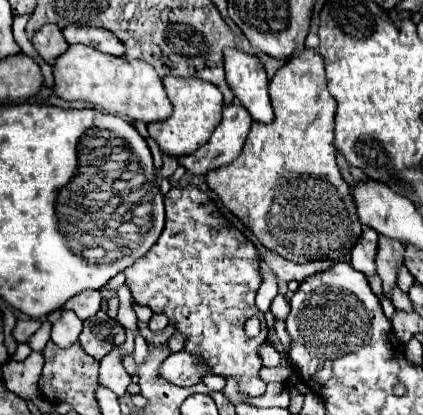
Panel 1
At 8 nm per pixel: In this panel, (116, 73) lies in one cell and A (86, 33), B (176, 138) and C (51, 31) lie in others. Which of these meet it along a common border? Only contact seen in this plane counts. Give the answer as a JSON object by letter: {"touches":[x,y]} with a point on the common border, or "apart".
{"A":{"touches":[97,49]},"B":{"touches":[169,101]},"C":{"touches":[61,54]}}

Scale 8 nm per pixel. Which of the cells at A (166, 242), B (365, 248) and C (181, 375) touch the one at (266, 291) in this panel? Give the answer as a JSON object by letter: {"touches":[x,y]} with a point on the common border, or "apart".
{"A":{"touches":[257,292]},"B":"apart","C":"apart"}

